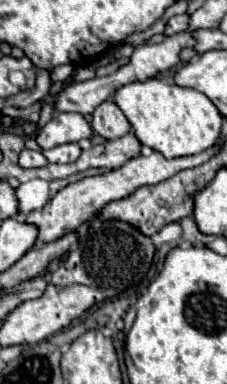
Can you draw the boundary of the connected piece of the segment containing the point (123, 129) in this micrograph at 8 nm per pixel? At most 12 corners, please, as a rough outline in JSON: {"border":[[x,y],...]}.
{"border":[[114,101],[92,113],[92,129],[104,139],[130,133],[130,123]]}

